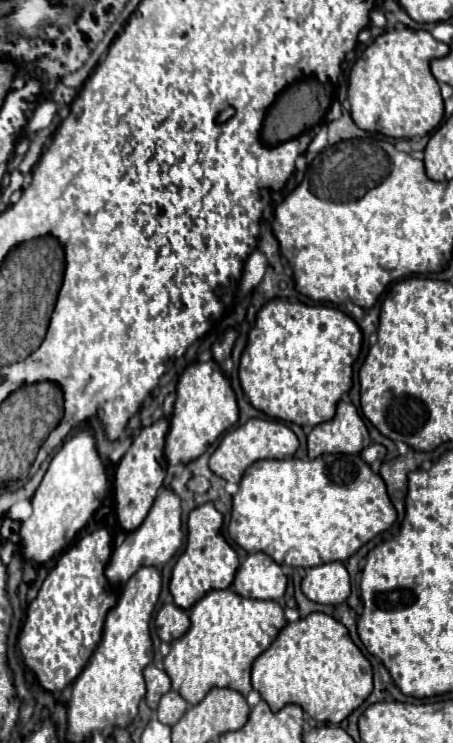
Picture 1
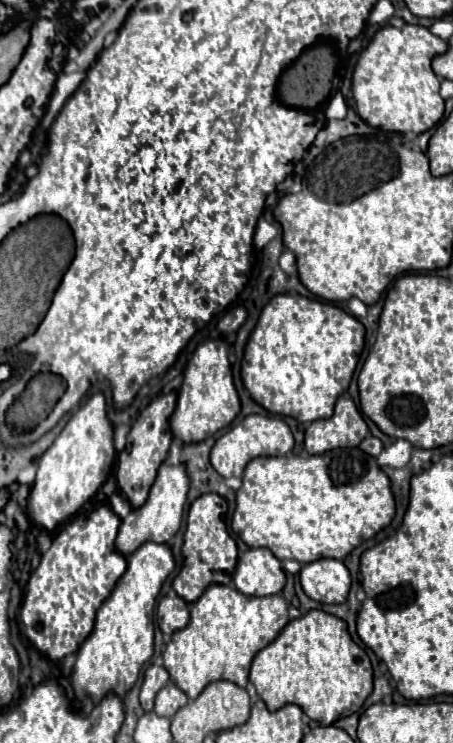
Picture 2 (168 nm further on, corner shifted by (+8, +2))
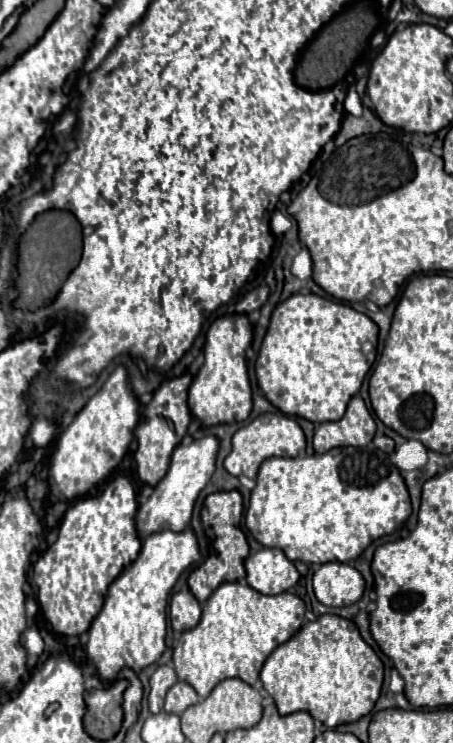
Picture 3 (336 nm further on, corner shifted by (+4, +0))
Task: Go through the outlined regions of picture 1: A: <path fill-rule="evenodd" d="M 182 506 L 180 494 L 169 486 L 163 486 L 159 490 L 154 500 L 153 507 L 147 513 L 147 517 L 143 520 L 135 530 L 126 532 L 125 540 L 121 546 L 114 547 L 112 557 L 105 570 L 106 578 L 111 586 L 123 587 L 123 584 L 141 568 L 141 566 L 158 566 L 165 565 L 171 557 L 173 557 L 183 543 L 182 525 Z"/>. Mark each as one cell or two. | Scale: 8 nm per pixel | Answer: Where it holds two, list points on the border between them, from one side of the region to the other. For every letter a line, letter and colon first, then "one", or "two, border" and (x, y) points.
A: one

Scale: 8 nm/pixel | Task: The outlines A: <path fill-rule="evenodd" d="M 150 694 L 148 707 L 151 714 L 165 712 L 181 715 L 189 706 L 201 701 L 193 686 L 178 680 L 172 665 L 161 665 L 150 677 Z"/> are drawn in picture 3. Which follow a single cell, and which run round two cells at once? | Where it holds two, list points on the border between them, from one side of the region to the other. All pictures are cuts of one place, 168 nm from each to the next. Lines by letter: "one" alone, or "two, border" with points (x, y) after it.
A: two, border (178, 680), (166, 692), (163, 703), (164, 708)

